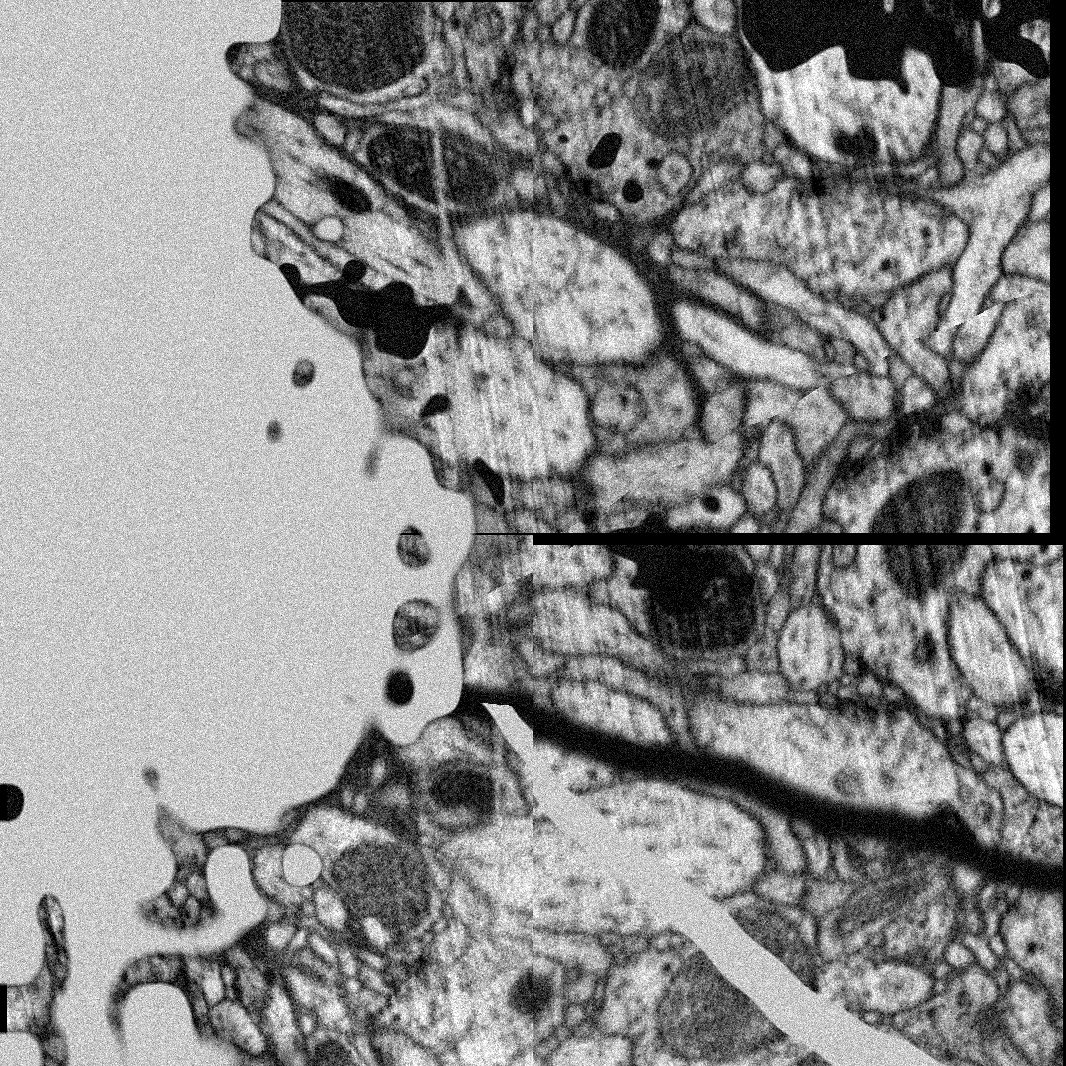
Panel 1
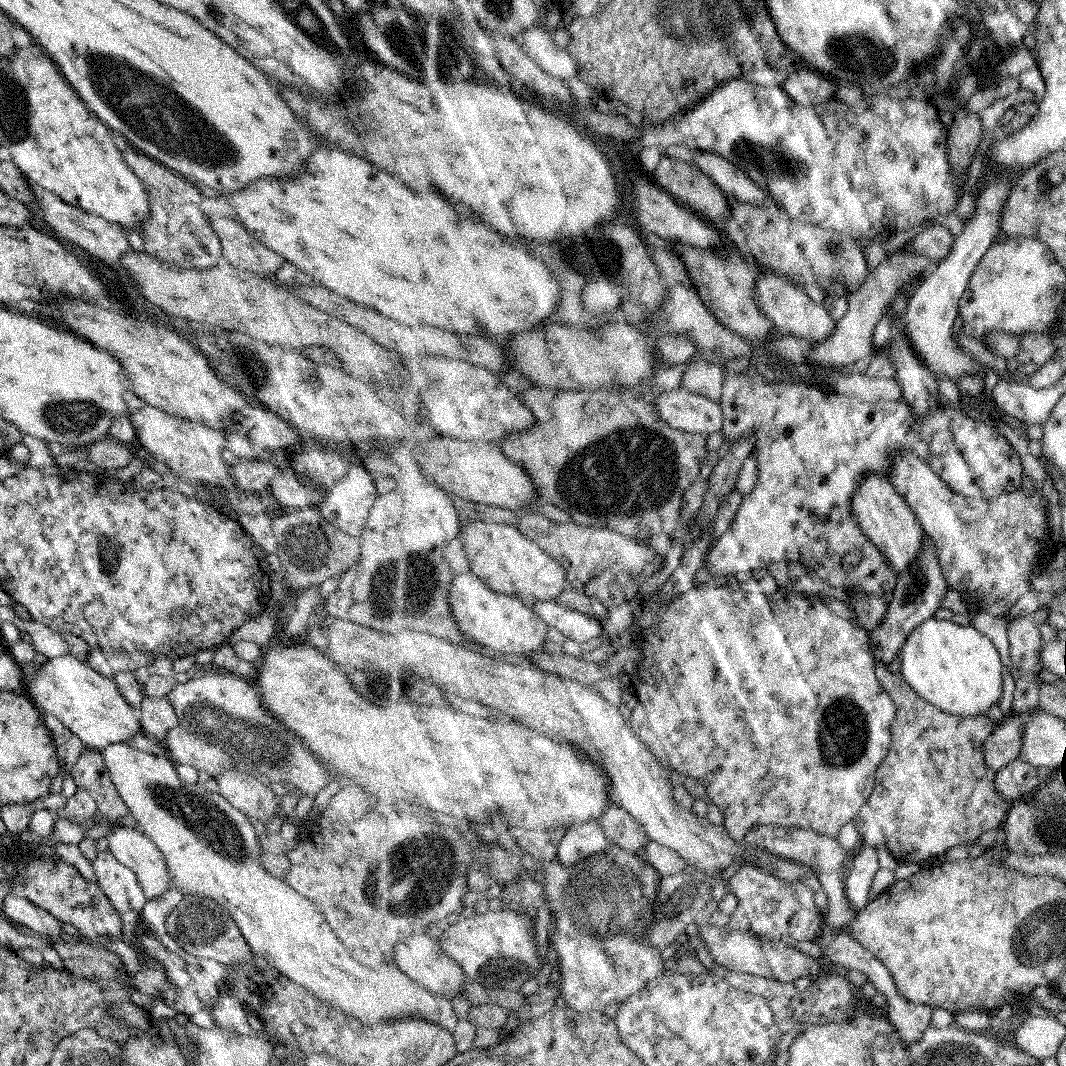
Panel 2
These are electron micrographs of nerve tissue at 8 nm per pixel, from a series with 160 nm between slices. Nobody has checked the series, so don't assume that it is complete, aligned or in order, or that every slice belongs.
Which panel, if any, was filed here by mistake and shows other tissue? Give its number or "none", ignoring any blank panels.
none

